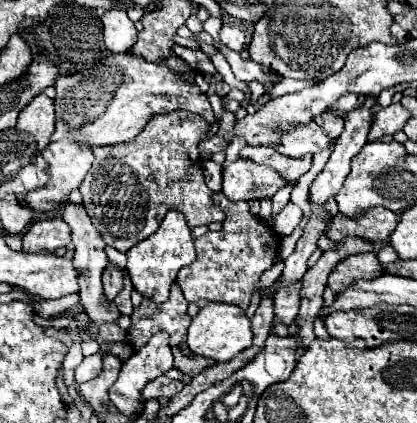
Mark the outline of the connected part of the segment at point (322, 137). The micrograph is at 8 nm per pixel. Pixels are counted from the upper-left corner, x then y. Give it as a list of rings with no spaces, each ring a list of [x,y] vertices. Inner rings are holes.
[[[308,122],[308,126],[296,126],[292,132],[284,132],[278,142],[278,152],[290,158],[300,158],[308,152],[316,154],[324,148],[328,148],[330,138],[322,132],[322,128],[316,122]]]

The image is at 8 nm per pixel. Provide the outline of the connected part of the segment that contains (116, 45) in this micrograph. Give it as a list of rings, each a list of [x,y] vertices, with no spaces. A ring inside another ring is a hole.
[[[108,10],[102,16],[104,44],[110,52],[128,52],[136,44],[136,28],[126,10]]]

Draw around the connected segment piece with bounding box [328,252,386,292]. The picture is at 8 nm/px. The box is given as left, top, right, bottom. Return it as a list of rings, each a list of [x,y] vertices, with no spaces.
[[[370,252],[370,254],[356,254],[356,256],[350,256],[350,258],[342,260],[332,270],[332,274],[328,276],[328,286],[334,292],[340,292],[340,290],[348,288],[356,280],[378,278],[384,272],[386,272],[386,268],[378,262],[378,258],[376,258],[374,252]]]

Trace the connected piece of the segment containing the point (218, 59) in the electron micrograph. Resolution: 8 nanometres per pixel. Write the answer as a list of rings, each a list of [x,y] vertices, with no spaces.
[[[216,53],[212,57],[210,57],[210,59],[212,60],[216,70],[222,75],[223,80],[231,88],[237,88],[245,93],[246,83],[241,81],[241,85],[239,85],[239,81],[235,78],[230,65],[221,53]]]

